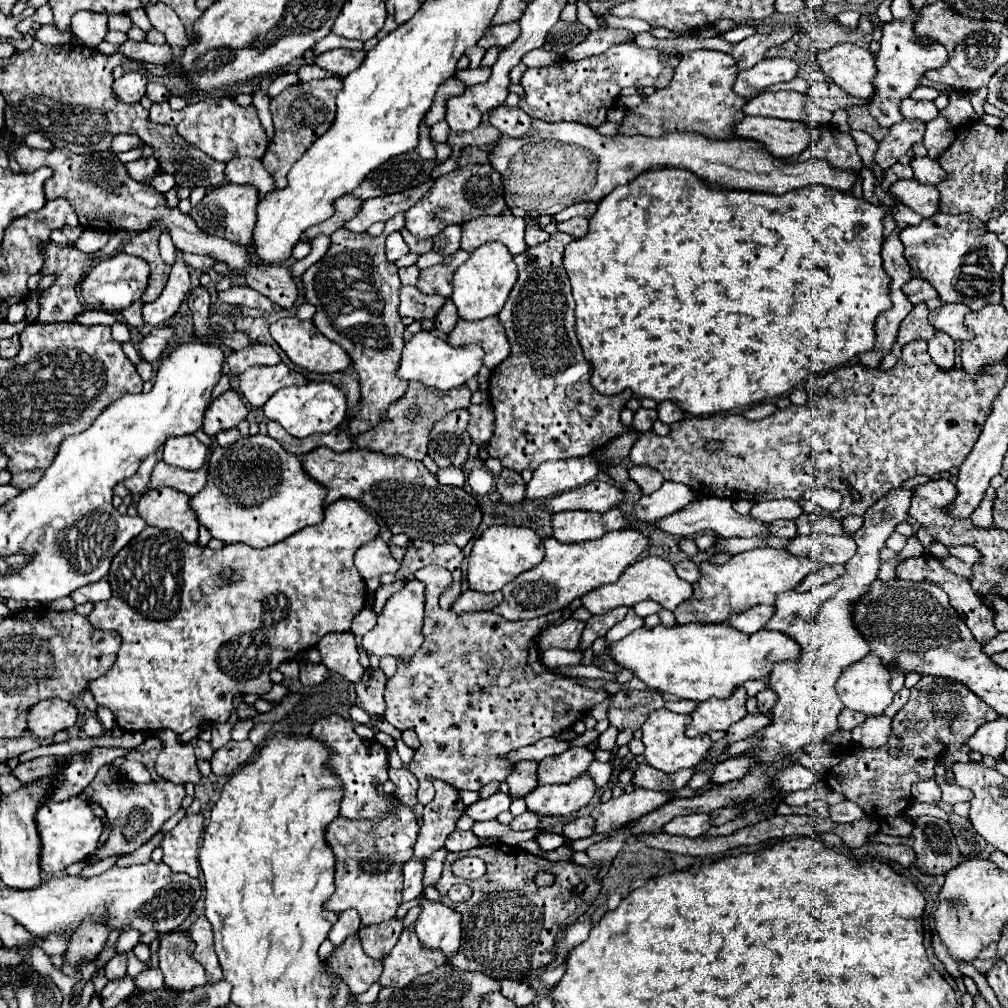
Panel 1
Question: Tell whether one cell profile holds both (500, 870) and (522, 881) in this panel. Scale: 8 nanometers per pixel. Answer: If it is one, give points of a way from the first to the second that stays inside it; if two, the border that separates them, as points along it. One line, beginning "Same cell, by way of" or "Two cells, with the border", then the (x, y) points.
Same cell, by way of (509, 882)

